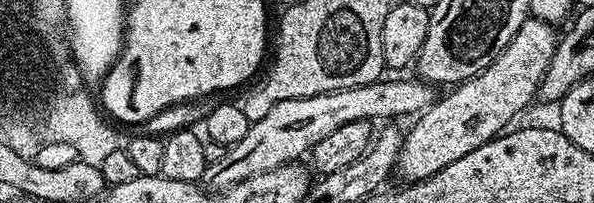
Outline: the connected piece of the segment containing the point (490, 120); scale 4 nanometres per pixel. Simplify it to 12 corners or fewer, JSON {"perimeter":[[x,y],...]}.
{"perimeter":[[527,16],[477,78],[404,134],[397,169],[427,178],[503,133],[559,35]]}

